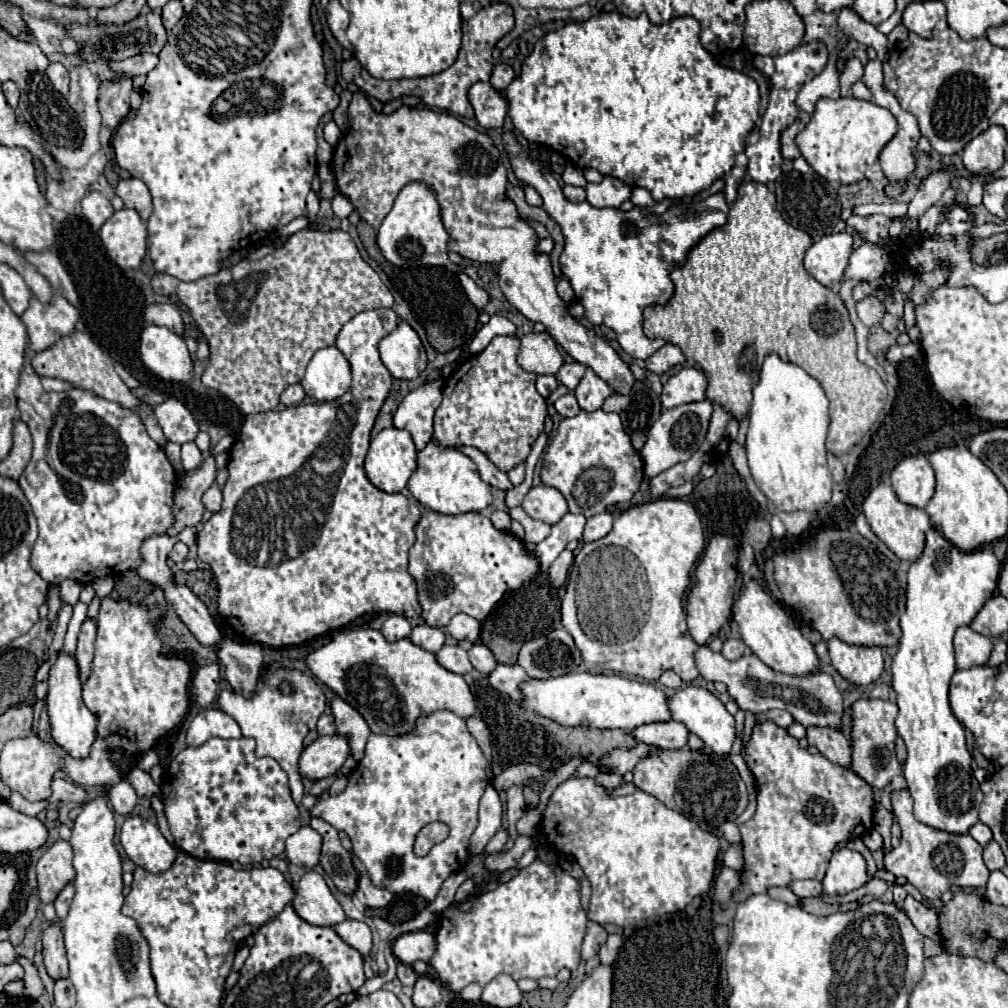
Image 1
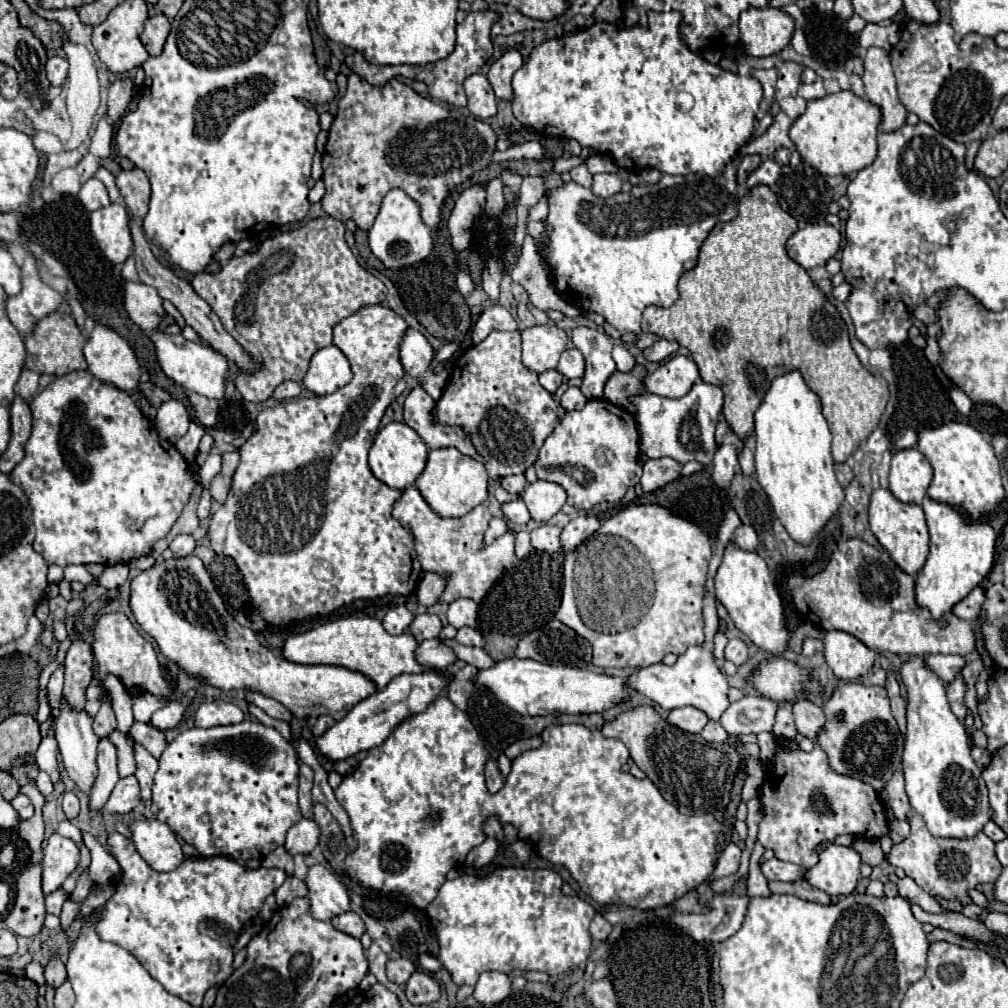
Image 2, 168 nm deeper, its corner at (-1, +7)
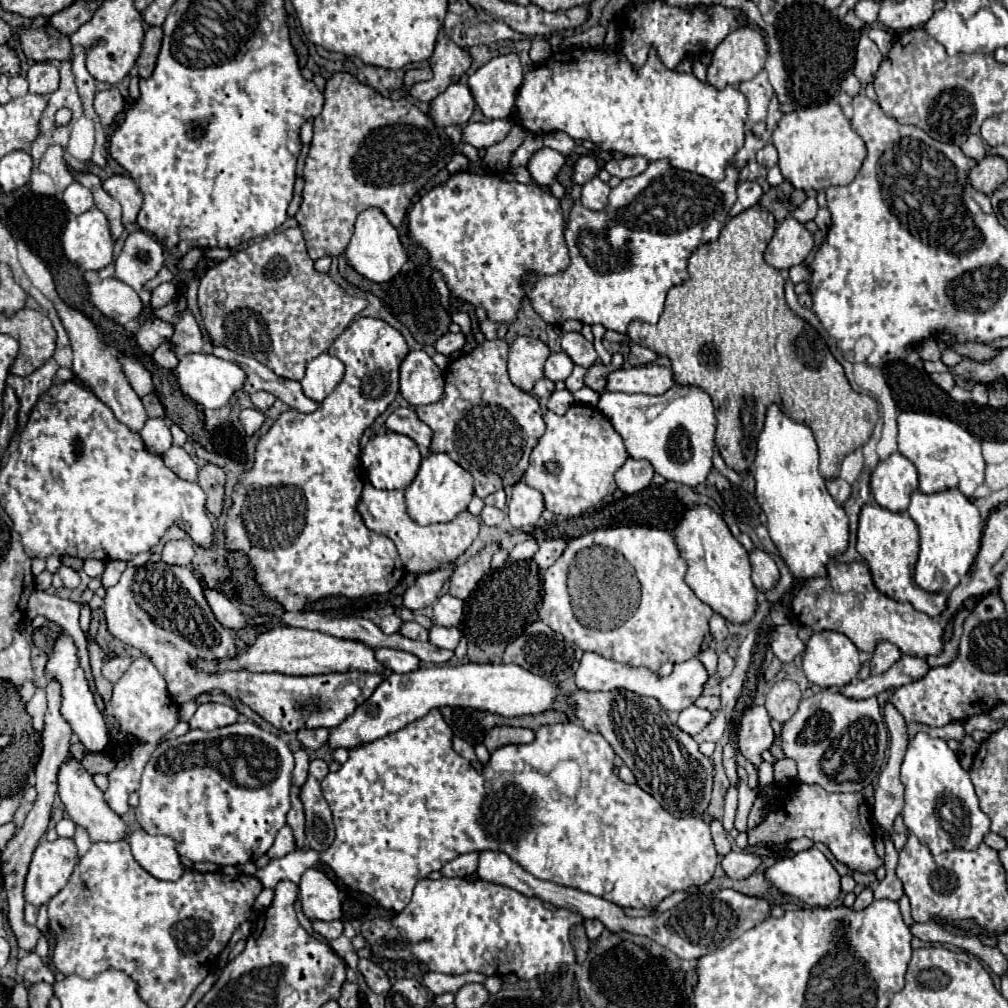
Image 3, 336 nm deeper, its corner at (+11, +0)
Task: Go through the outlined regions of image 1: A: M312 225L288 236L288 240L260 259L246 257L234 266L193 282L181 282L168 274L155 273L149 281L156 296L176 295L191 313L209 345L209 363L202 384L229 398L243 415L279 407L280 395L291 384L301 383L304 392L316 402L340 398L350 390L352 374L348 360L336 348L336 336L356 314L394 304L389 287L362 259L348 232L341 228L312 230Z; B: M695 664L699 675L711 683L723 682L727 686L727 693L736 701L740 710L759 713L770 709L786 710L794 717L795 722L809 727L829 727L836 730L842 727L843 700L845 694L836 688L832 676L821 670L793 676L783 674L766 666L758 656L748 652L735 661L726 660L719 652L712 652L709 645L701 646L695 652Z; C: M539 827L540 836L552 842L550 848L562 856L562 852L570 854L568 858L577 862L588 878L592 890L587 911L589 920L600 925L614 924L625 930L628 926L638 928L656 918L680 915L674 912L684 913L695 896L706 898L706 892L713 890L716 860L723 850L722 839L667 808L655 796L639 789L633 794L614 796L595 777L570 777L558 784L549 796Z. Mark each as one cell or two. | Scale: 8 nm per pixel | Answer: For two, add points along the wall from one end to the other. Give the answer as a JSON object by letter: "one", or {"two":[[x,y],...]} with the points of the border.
{"A":{"two":[[334,345],[321,347],[311,356],[306,364],[301,382]]},"B":"one","C":"one"}

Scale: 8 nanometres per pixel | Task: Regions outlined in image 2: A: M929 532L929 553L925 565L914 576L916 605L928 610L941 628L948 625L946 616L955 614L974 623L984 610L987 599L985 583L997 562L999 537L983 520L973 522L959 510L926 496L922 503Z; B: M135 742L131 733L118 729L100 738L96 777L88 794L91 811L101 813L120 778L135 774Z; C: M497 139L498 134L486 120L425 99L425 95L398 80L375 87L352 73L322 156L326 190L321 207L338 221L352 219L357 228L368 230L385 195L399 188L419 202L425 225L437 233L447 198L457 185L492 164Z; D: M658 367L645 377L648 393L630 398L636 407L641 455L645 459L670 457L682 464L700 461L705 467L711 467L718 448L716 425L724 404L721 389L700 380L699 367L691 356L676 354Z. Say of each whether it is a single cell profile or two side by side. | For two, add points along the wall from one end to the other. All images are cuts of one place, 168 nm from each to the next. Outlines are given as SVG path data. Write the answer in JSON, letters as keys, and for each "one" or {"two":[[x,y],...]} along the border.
{"A":{"two":[[984,585],[975,586],[951,610],[952,612]]},"B":{"two":[[105,738],[116,751],[117,772],[120,777]]},"C":"one","D":{"two":[[699,379],[682,396],[670,398],[648,392]]}}

